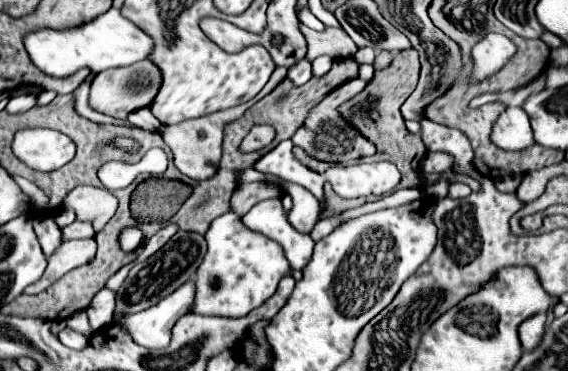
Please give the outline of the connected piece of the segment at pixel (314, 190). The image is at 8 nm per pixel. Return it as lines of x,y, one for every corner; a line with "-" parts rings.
291,140
279,142
273,150
269,150
265,156
261,156
255,162
255,170
279,176
279,178
295,182
295,184
301,184
303,188
307,188
313,196
317,196
321,200
323,176
305,168
305,166
301,166
297,162
297,158
293,158
291,148
293,148

